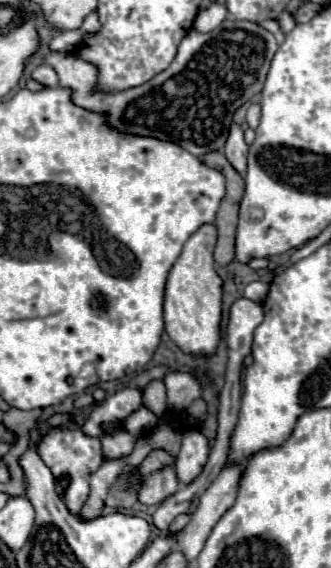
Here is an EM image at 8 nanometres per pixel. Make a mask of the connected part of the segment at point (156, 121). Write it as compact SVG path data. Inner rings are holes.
M228 19L206 35L190 29L168 69L148 83L124 91L110 93L98 89L98 67L76 53L50 53L46 63L56 69L60 87L72 89L74 103L90 111L108 111L112 127L132 135L172 141L192 155L202 157L208 151L224 147L234 111L262 91L276 51L278 43L272 33L250 21Z

